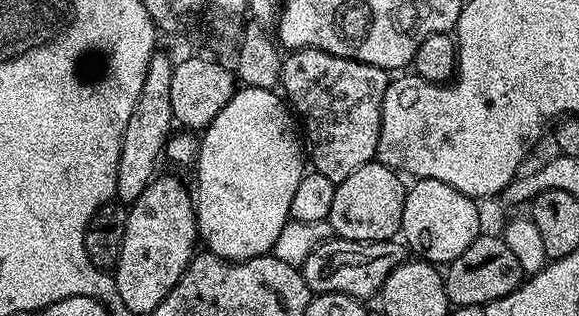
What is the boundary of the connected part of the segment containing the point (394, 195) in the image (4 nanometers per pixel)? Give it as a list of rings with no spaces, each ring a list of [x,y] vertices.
[[[376,160],[355,168],[347,180],[336,183],[335,200],[327,219],[336,237],[356,242],[387,242],[398,237],[405,203],[406,183],[398,171]]]

